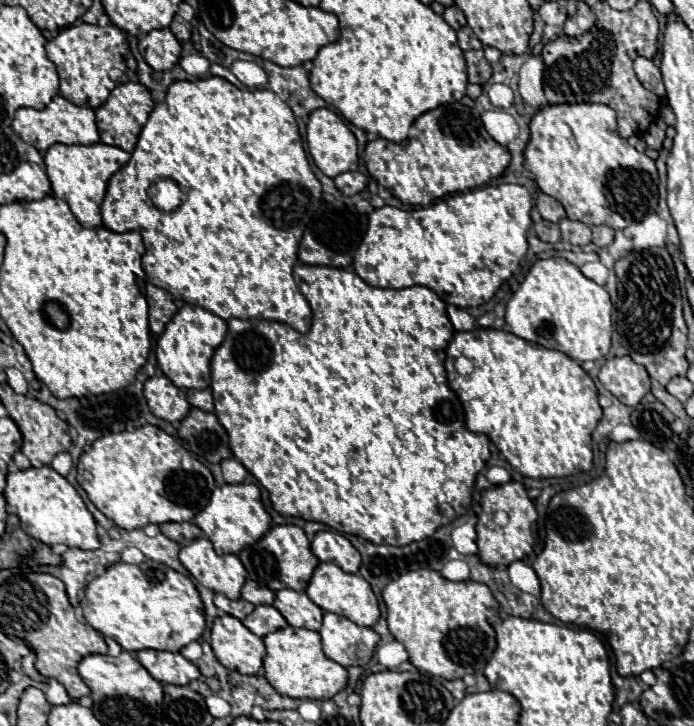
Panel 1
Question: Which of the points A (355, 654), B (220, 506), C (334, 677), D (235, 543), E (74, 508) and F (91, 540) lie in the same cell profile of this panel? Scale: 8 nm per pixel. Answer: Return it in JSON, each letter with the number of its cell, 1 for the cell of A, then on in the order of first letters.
{"A":1,"B":2,"C":3,"D":2,"E":4,"F":4}

